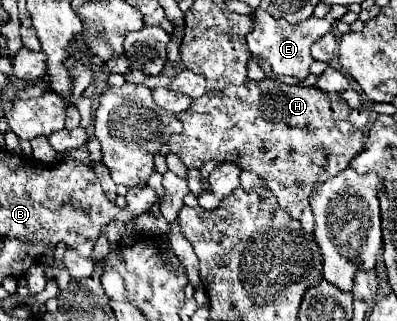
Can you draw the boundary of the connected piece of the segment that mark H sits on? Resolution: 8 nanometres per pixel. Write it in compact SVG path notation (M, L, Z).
M272 78L262 82L246 80L240 86L228 86L220 96L204 94L192 102L190 110L176 114L184 130L180 134L172 134L166 146L186 164L186 168L200 168L204 162L216 160L232 162L240 170L258 174L264 180L264 186L276 196L278 204L288 210L292 218L300 218L316 190L316 184L348 168L350 160L364 144L362 130L348 122L348 114L350 106L338 94L320 92L310 86L288 86Z

